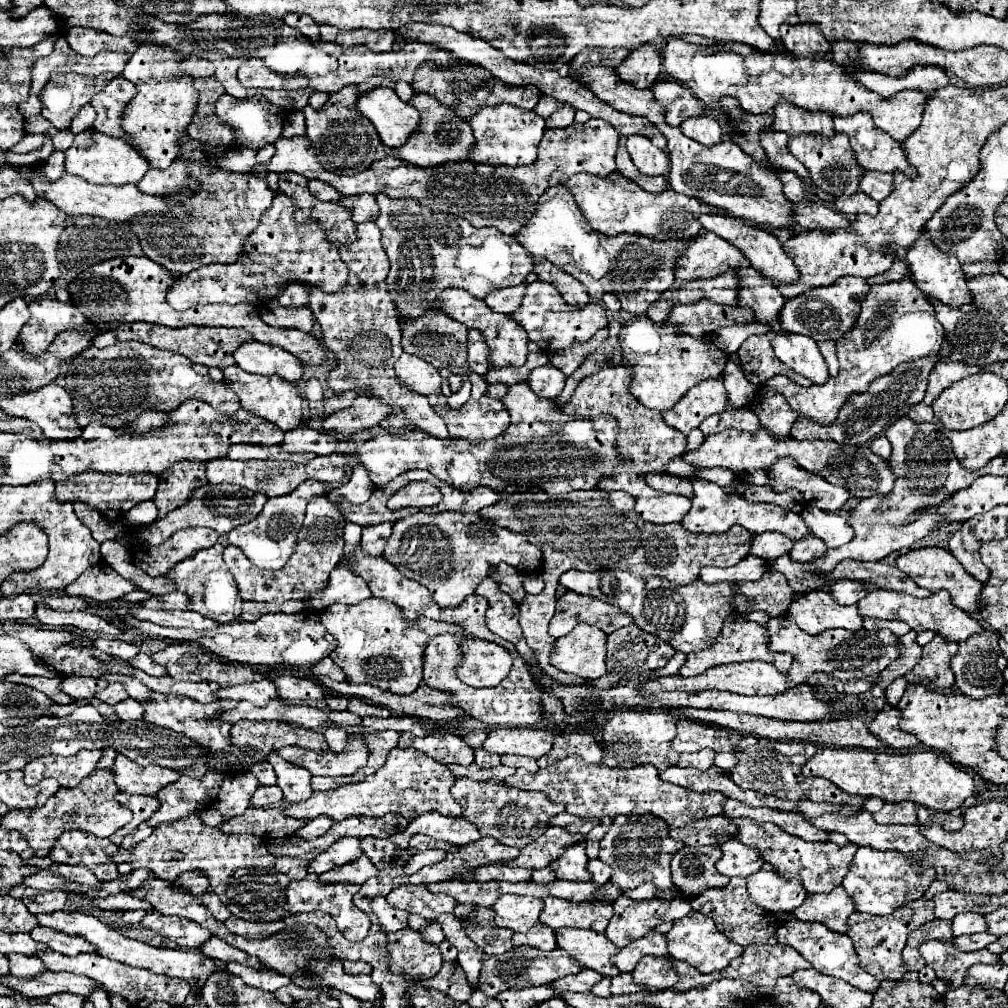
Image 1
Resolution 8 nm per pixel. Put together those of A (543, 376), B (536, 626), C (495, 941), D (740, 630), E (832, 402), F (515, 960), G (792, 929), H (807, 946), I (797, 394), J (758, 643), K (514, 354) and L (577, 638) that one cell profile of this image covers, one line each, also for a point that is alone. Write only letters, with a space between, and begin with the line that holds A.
A
B
C
D J
E I
F
G H
K
L

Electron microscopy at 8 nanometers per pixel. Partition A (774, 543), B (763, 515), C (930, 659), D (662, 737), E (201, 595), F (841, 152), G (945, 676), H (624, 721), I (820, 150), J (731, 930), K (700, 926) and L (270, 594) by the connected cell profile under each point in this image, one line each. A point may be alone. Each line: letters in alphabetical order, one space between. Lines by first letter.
A
B
C G
D H
E
F I
J
K
L

